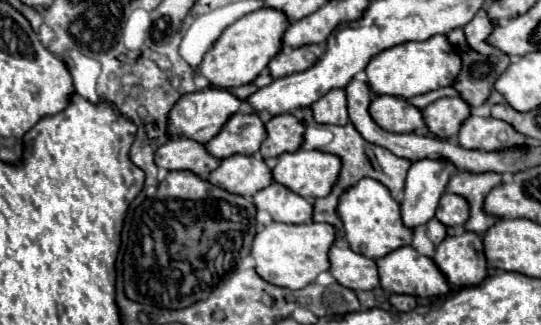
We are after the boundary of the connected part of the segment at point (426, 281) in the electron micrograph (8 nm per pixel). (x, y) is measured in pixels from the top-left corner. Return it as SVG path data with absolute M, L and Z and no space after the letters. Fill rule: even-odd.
M412 246L396 248L390 254L386 254L384 258L378 258L374 262L378 266L380 286L386 292L392 292L392 294L410 294L410 296L422 296L422 298L444 296L444 294L450 292L450 286L448 286L444 274L438 270L438 266L430 258L418 254Z

